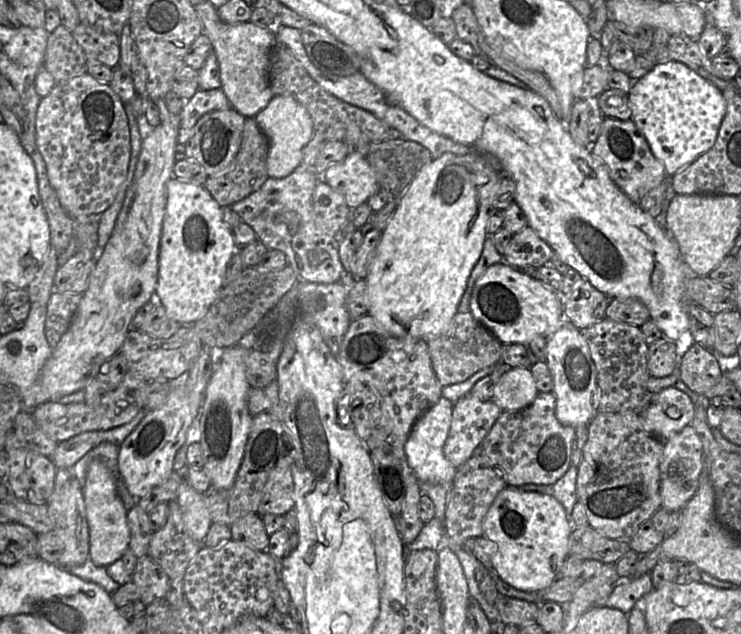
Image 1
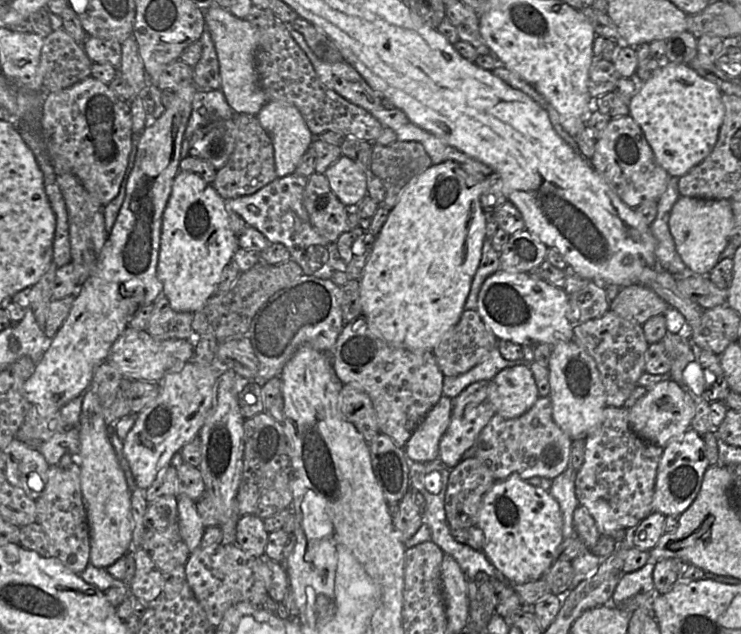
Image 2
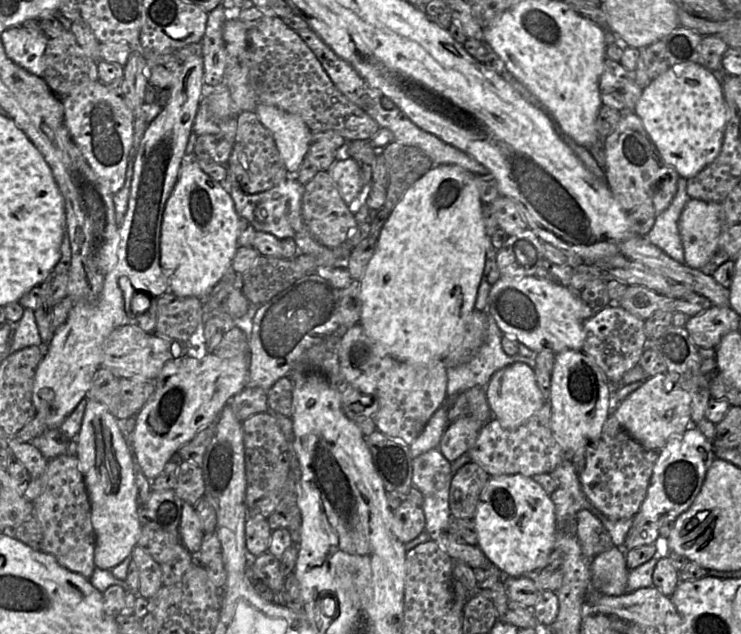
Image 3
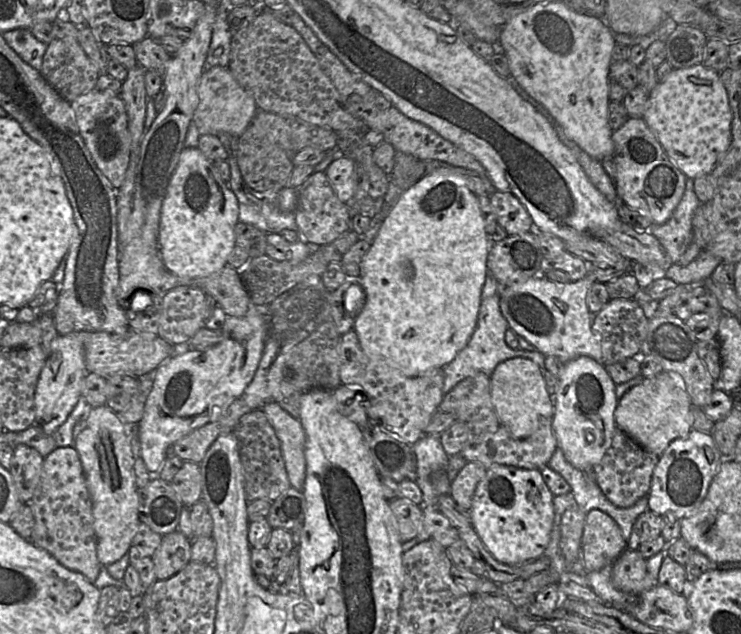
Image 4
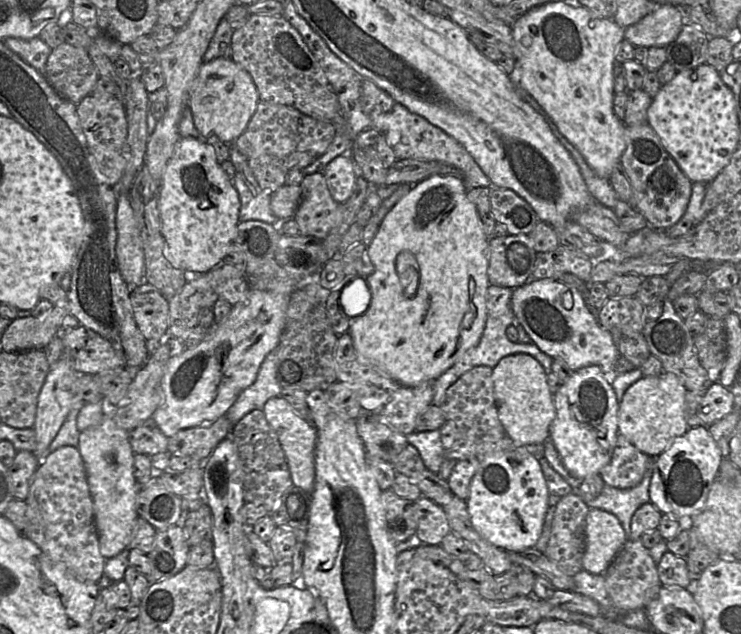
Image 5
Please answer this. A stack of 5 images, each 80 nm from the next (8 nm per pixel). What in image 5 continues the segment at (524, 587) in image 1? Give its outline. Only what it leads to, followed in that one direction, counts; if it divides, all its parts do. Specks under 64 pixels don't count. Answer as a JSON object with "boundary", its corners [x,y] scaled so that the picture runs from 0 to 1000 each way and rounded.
{"boundary":[[[707,705],[648,729],[637,754],[630,801],[641,836],[663,858],[688,871],[722,863],[741,800],[741,771],[727,727]]]}

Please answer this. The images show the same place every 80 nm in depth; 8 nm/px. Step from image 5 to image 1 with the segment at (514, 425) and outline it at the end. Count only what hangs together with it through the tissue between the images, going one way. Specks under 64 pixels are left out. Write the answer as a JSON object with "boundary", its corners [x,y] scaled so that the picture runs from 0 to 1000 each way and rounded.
{"boundary":[[[688,580],[675,595],[663,632],[677,648],[713,642],[726,623],[723,599],[714,580]]]}

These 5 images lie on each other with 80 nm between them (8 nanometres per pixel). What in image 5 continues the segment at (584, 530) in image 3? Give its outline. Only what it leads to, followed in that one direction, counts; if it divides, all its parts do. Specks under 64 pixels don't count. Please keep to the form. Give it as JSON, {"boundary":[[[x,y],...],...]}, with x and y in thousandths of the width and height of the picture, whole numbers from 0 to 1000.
{"boundary":[[[796,801],[789,830],[788,899],[799,905],[816,904],[846,852],[830,812]]]}

